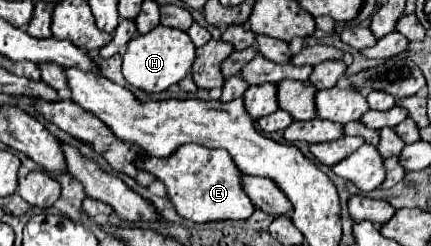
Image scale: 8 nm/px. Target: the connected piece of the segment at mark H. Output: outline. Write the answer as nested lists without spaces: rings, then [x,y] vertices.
[[[158,24],[150,34],[134,36],[126,46],[128,48],[122,54],[122,74],[130,84],[146,92],[162,92],[180,82],[192,68],[196,54],[196,46],[190,44],[190,36],[184,30],[166,28],[162,24]]]

